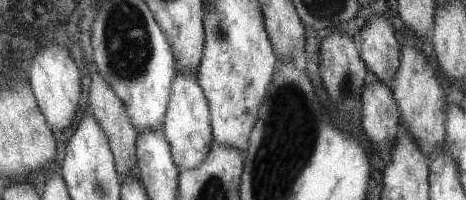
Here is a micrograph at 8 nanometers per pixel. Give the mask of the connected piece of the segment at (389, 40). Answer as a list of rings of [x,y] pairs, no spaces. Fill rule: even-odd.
[[[384,16],[370,18],[360,30],[359,45],[367,70],[386,86],[391,86],[400,68],[400,49],[392,24]]]

